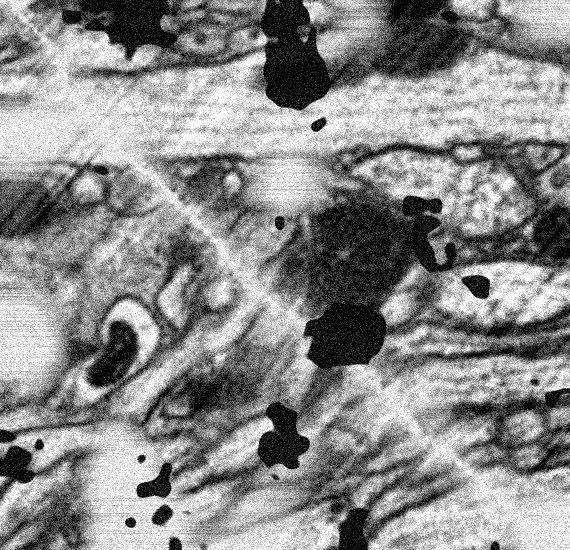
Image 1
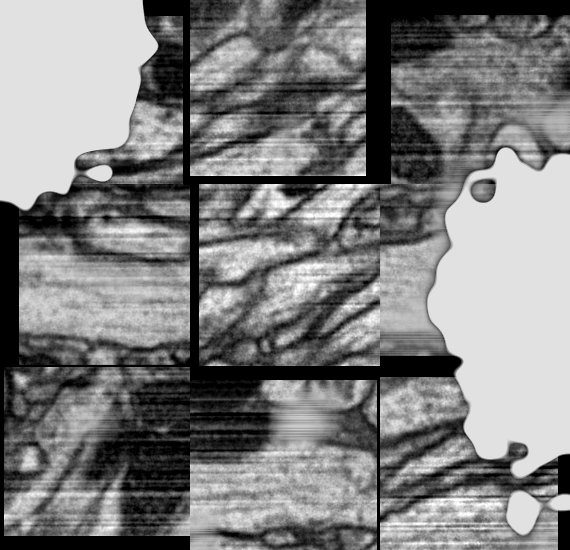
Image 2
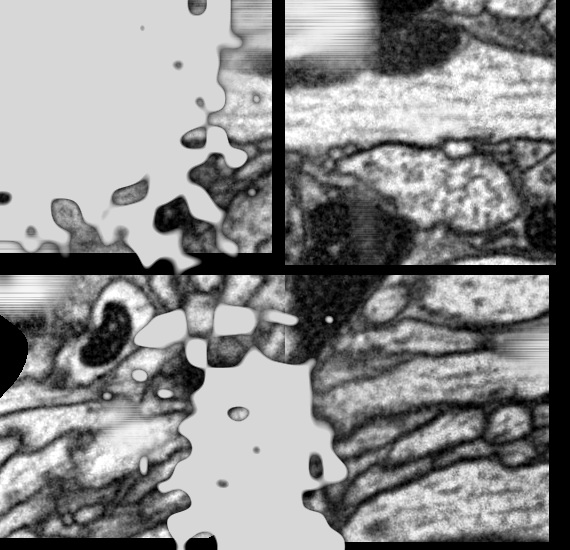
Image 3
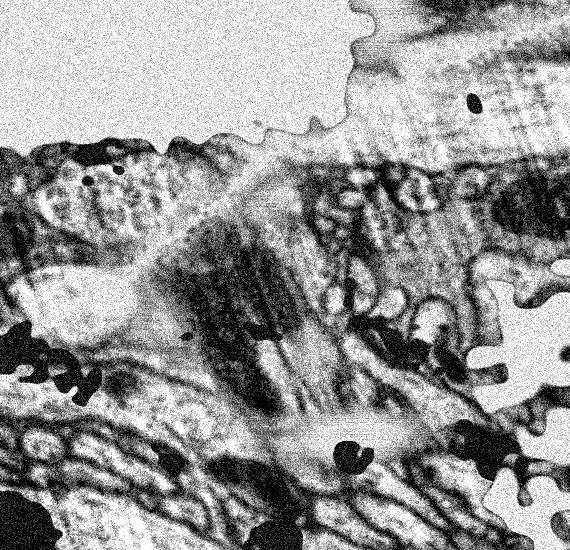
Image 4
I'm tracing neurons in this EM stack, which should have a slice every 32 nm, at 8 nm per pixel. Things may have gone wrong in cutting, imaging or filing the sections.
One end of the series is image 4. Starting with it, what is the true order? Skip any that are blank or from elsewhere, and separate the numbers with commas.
4, 2, 1, 3

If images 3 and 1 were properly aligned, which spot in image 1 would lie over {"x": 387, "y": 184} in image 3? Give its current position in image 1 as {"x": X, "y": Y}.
{"x": 396, "y": 189}

